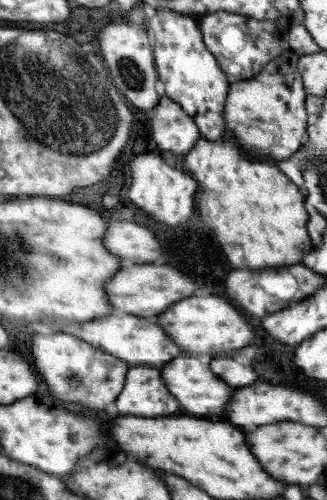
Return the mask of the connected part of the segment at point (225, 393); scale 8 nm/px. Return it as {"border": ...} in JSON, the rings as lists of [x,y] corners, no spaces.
{"border":[[[184,356],[174,358],[172,362],[162,364],[160,374],[168,392],[178,400],[180,406],[184,406],[192,414],[218,414],[218,416],[222,414],[223,416],[222,406],[228,402],[230,394],[234,392],[234,388],[214,378],[214,374],[208,370],[208,364],[196,358],[184,358]]]}

